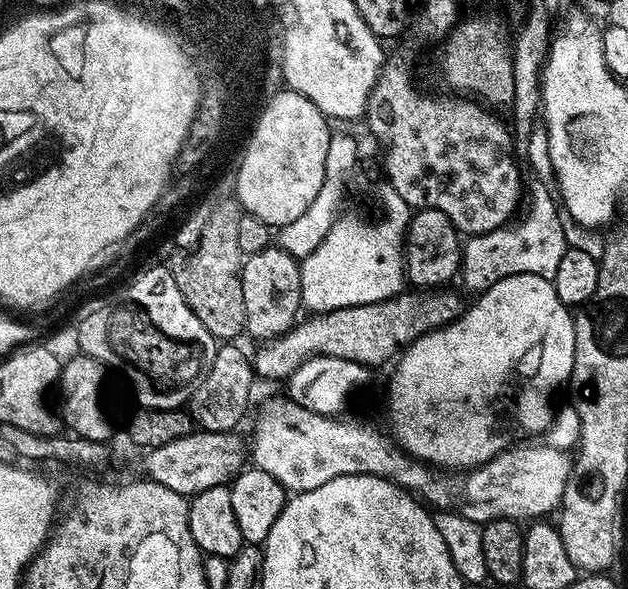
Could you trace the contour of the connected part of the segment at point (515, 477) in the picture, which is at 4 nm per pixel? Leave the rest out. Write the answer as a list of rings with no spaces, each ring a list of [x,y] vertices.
[[[545,443],[530,444],[514,445],[467,474],[464,501],[458,506],[463,516],[479,525],[493,519],[534,521],[550,512],[553,514],[561,506],[565,485],[572,474],[573,458],[568,451]]]

